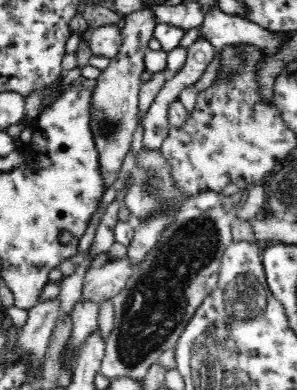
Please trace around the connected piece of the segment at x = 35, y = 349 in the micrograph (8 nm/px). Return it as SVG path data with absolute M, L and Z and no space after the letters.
M60 295L28 310L28 321L19 331L18 346L28 354L44 357L46 345L61 316Z

